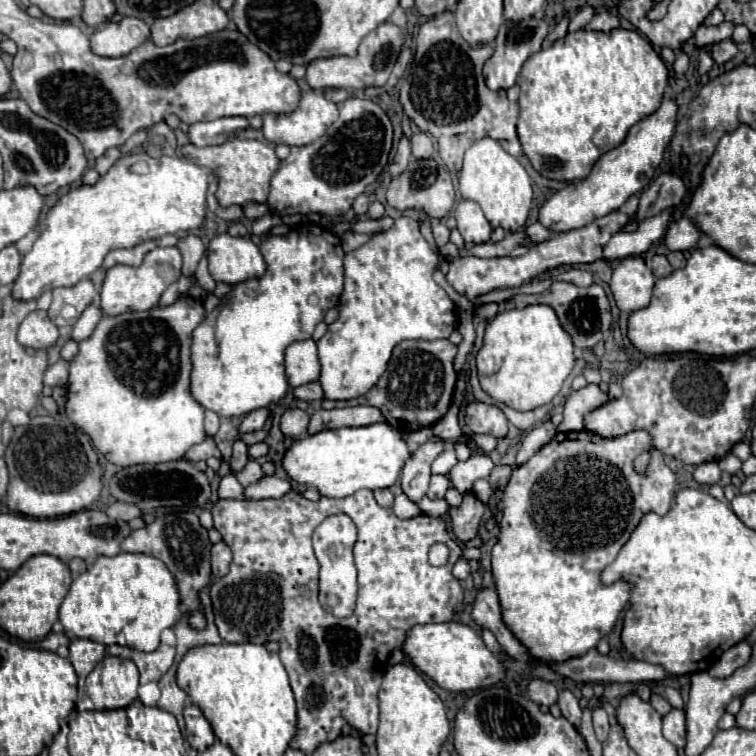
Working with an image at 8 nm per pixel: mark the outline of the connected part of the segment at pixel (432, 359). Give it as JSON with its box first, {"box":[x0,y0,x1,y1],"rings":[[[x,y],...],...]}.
{"box":[324,340,456,432],"rings":[[[404,340],[392,352],[388,362],[388,370],[380,376],[378,384],[364,396],[354,400],[324,400],[324,408],[336,406],[356,406],[368,404],[376,406],[386,422],[398,432],[416,432],[420,428],[434,426],[450,408],[454,384],[456,384],[456,370],[454,370],[456,346],[450,340]]]}

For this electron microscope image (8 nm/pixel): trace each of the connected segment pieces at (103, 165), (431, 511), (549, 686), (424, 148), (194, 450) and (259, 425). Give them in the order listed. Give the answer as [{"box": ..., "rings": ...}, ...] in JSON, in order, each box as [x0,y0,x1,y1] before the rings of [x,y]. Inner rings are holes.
[{"box":[96,148,120,176],"rings":[[[110,148],[110,152],[106,152],[104,156],[100,156],[100,158],[96,160],[96,172],[98,172],[100,176],[104,176],[104,174],[108,172],[108,168],[110,168],[118,158],[120,158],[120,150],[118,150],[118,148]]]},{"box":[417,496,450,517],"rings":[[[424,496],[417,504],[422,512],[433,517],[443,516],[450,509],[445,499],[431,500],[427,496]]]},{"box":[528,680,558,704],"rings":[[[532,680],[528,684],[528,696],[532,702],[536,704],[554,704],[558,700],[558,690],[552,682],[546,682],[546,680]]]},{"box":[410,132,434,158],"rings":[[[424,132],[414,134],[410,138],[410,144],[412,144],[412,156],[414,158],[430,158],[434,154],[434,144],[432,144],[430,136]]]},{"box":[184,436,220,464],"rings":[[[206,436],[206,440],[204,440],[202,444],[192,446],[192,448],[184,454],[184,460],[188,460],[190,464],[196,464],[198,460],[206,460],[206,458],[210,458],[210,456],[220,456],[220,452],[218,452],[218,448],[216,448],[214,438]]]},{"box":[238,408,270,432],"rings":[[[260,408],[260,410],[250,412],[242,420],[238,432],[256,432],[256,430],[262,430],[264,424],[266,424],[266,420],[268,420],[268,416],[270,416],[270,408]]]}]

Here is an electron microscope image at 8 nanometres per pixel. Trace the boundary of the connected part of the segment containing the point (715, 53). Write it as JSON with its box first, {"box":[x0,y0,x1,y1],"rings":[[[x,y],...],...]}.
{"box":[712,40,738,64],"rings":[[[732,40],[718,42],[718,44],[714,44],[714,48],[712,48],[712,58],[714,58],[718,64],[724,64],[724,62],[732,60],[736,54],[738,54],[738,48],[736,48],[736,44],[734,44]]]}

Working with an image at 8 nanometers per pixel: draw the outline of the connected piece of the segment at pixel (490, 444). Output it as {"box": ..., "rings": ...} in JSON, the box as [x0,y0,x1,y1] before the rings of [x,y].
{"box":[474,434,496,454],"rings":[[[476,434],[474,436],[474,442],[476,442],[476,446],[480,448],[480,450],[484,450],[486,454],[490,454],[494,448],[496,448],[496,438],[494,436],[486,436],[486,434]]]}

